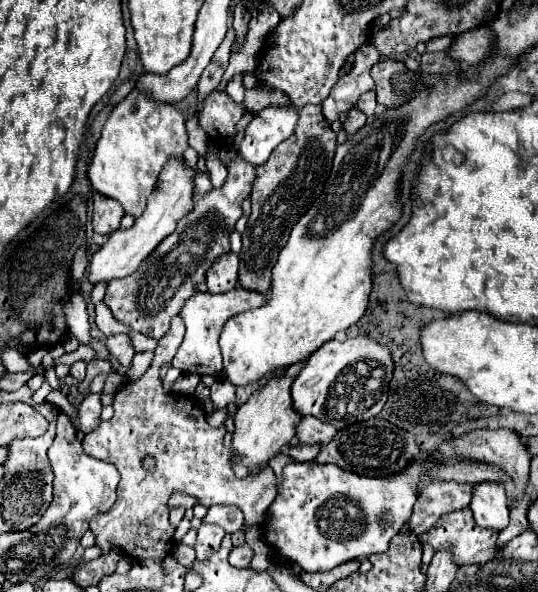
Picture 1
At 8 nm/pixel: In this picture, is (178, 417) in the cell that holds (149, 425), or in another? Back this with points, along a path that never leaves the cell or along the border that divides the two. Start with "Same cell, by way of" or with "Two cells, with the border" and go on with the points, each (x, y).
Same cell, by way of (149, 423)

